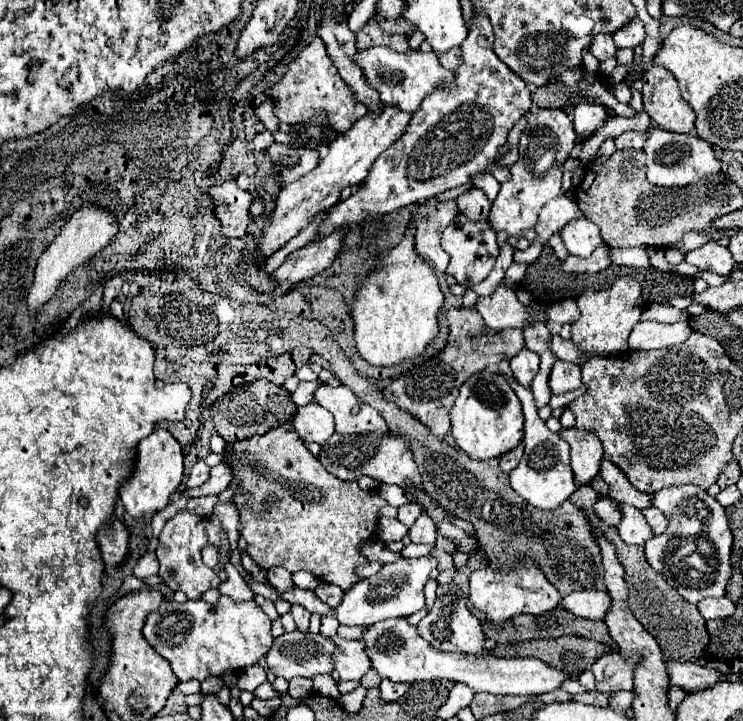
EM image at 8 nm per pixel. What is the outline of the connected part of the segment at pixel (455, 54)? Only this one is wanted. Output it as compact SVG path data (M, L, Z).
M452 47L450 51L440 53L440 55L438 55L438 59L440 59L440 63L442 63L446 69L454 71L454 67L458 67L458 63L462 61L462 55L460 55L460 53L462 53L462 51L460 51L460 47Z

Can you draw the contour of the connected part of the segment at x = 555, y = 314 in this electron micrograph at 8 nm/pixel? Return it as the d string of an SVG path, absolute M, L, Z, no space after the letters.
M564 299L547 308L547 318L556 323L574 323L580 316L575 299Z

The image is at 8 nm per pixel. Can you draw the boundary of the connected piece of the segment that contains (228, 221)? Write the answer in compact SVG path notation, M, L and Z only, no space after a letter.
M226 181L222 185L212 185L210 197L214 199L216 217L222 223L222 233L226 237L244 237L248 225L252 223L252 195L240 189L236 181Z

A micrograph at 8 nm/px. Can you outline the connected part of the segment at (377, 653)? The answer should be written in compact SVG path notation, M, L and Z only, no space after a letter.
M386 619L374 623L364 639L368 645L368 657L372 667L380 673L380 677L388 677L392 681L434 681L434 679L452 679L462 681L474 691L486 691L496 695L538 695L558 689L558 685L568 679L566 673L548 667L546 663L526 657L526 659L502 659L502 657L476 657L468 653L448 653L434 649L428 641L424 641L416 627L410 625L406 619Z

